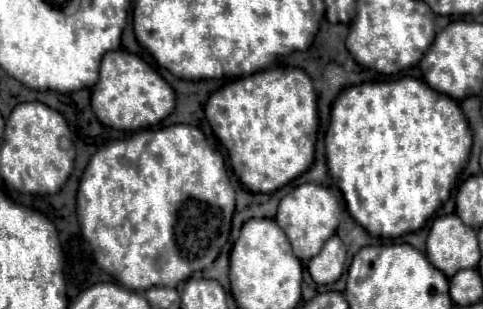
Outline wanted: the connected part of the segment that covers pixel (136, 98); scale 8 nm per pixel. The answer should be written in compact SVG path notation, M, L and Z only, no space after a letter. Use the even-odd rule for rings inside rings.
M112 50L104 54L100 64L100 78L92 88L92 112L104 126L116 130L142 130L158 124L172 110L172 86L146 60L128 50Z

